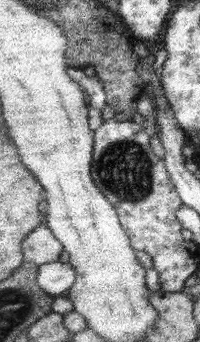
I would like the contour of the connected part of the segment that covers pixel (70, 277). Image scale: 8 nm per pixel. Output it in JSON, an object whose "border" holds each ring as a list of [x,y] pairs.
{"border":[[[51,262],[39,265],[37,281],[51,296],[61,296],[76,283],[76,270],[70,262]]]}

